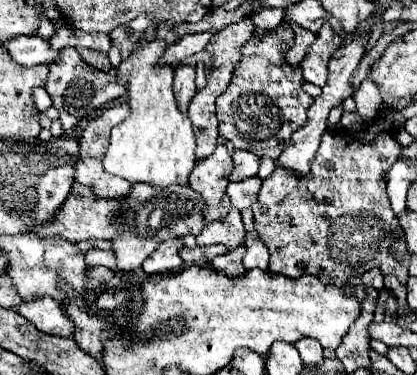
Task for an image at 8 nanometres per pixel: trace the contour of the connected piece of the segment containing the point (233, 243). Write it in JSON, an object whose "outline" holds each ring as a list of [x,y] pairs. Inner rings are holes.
{"outline":[[[230,209],[228,217],[224,217],[222,221],[208,223],[208,227],[196,237],[196,241],[198,241],[200,247],[222,243],[228,249],[236,249],[244,241],[244,235],[246,235],[246,231],[244,231],[244,225],[242,225],[240,211]]]}

